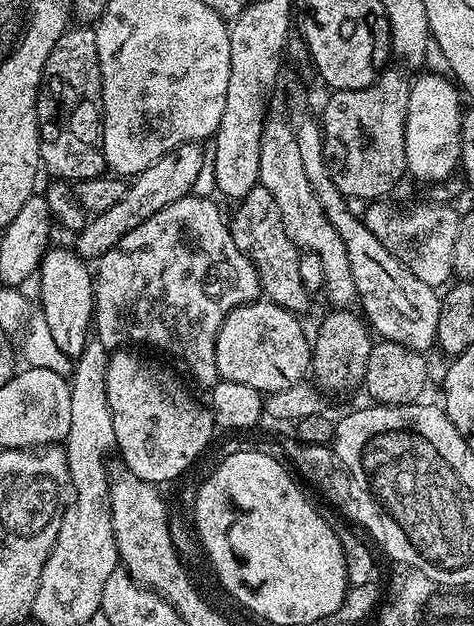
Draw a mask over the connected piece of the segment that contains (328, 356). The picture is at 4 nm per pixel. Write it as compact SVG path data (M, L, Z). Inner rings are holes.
M334 308L331 314L318 326L318 335L312 338L312 378L319 390L330 394L346 394L363 385L366 380L368 356L372 345L372 331L363 315L350 308Z

